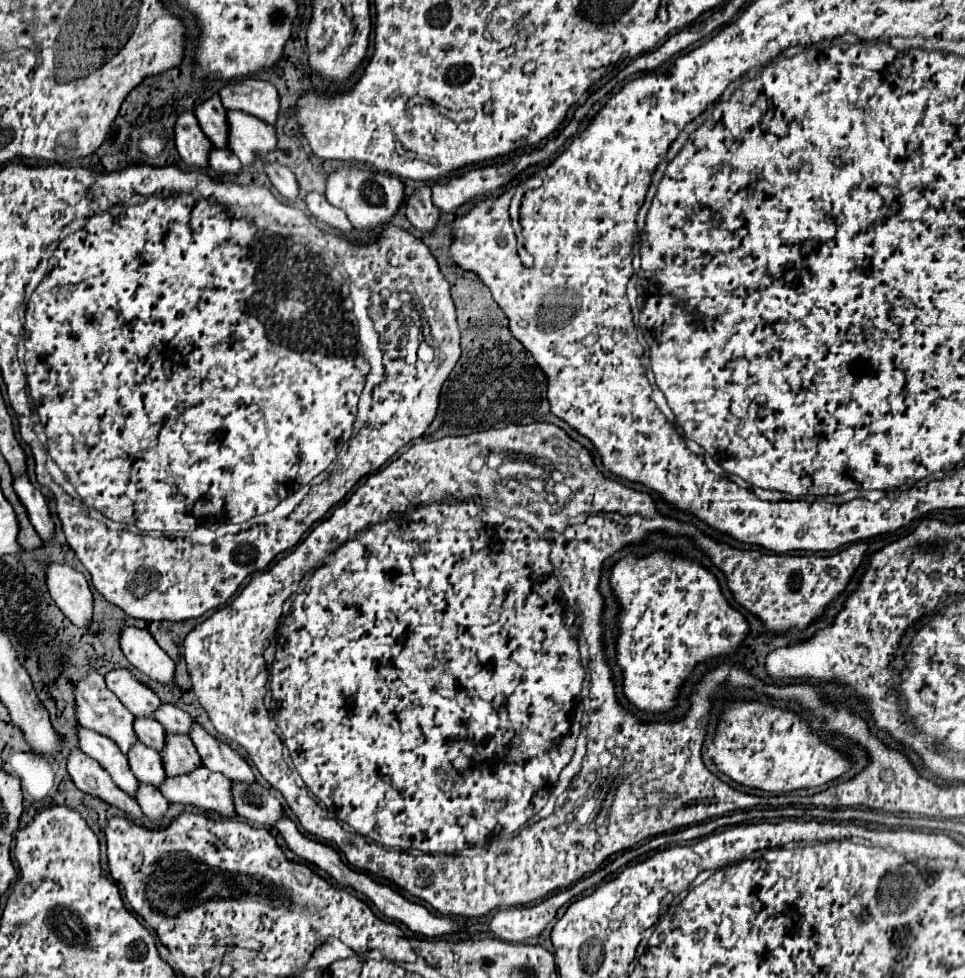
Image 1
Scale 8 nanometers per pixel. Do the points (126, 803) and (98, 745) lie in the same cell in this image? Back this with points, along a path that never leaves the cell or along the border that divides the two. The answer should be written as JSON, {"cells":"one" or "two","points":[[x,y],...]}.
{"cells":"two","points":[[78,748],[81,748],[83,753],[95,759],[109,773],[119,789],[134,796]]}

